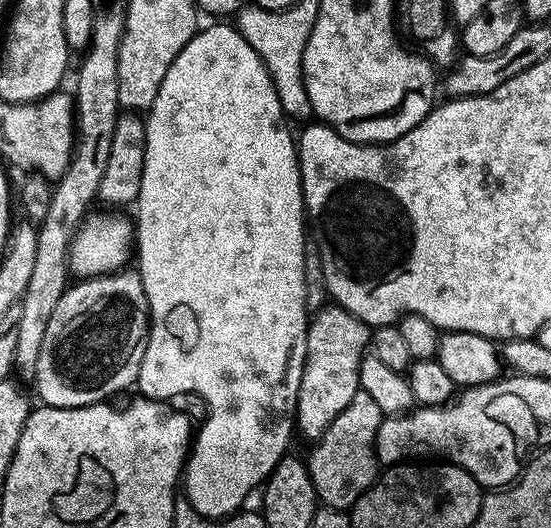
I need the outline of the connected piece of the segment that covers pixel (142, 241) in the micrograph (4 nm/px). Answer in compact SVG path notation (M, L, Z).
M218 21L215 27L203 26L192 38L188 41L188 45L184 45L184 49L180 49L180 53L176 57L176 61L172 61L172 65L168 69L168 73L164 73L164 81L160 85L160 93L156 93L156 101L150 104L150 110L145 116L144 122L146 125L146 156L144 157L144 177L140 181L140 193L136 200L136 208L138 207L138 219L136 218L136 270L142 277L144 285L144 293L146 300L150 306L150 334L146 337L146 348L144 349L144 357L140 361L140 369L138 370L137 386L142 387L141 394L148 399L162 399L176 393L200 393L200 397L204 397L207 407L210 412L208 417L197 428L196 434L192 439L190 455L186 458L186 466L184 468L184 487L186 483L185 502L192 505L192 509L196 512L201 512L202 507L234 507L230 509L238 509L243 506L242 502L249 497L250 494L257 492L259 488L265 484L267 477L272 473L274 466L282 460L283 455L287 454L290 443L290 434L293 436L296 431L296 412L298 409L298 390L300 389L300 377L304 369L304 361L306 360L306 336L304 334L306 324L308 322L308 312L306 309L306 290L304 289L304 249L308 242L308 223L304 218L304 204L302 202L302 174L298 168L298 148L296 146L295 136L290 136L291 124L288 122L286 114L282 112L280 105L280 97L276 97L276 89L272 85L272 77L268 73L268 69L264 65L264 61L260 61L260 57L256 53L256 49L252 49L252 45L248 45L248 41L244 41L244 37L239 33L237 26L228 24L226 21Z

